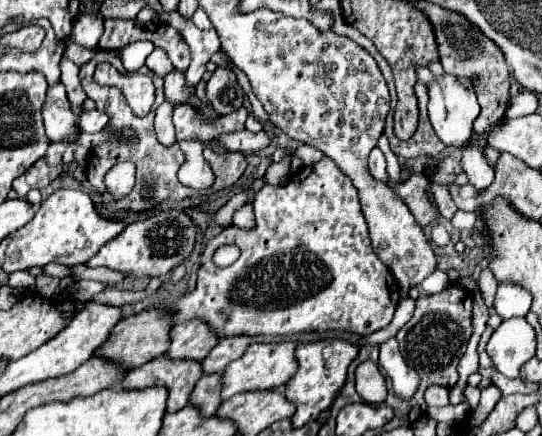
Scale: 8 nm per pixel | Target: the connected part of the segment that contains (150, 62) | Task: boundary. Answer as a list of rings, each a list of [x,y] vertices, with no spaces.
[[[155,48],[149,56],[147,56],[147,68],[151,68],[157,76],[165,76],[167,72],[171,72],[173,70],[173,66],[171,66],[171,60],[167,58],[167,52],[165,50],[159,50],[159,48]]]

